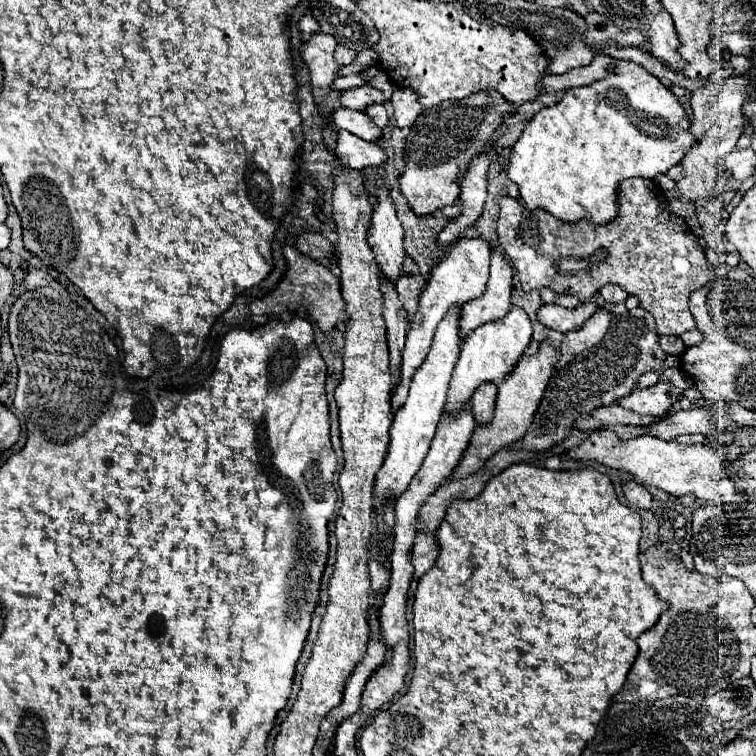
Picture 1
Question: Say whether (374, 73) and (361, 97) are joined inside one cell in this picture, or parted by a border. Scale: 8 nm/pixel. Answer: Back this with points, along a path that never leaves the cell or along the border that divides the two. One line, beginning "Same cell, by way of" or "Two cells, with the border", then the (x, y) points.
Two cells, with the border (369, 85), (373, 86), (374, 88), (378, 88), (378, 90), (384, 92), (387, 100)

